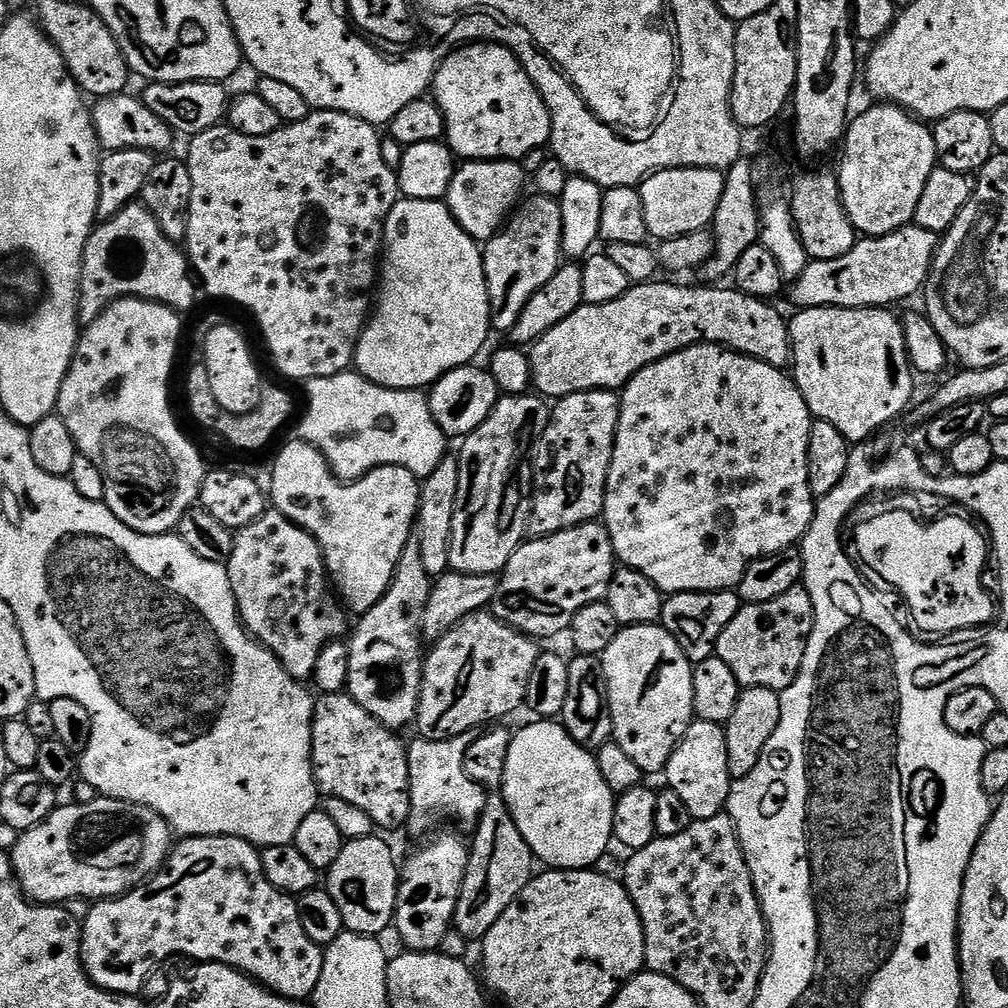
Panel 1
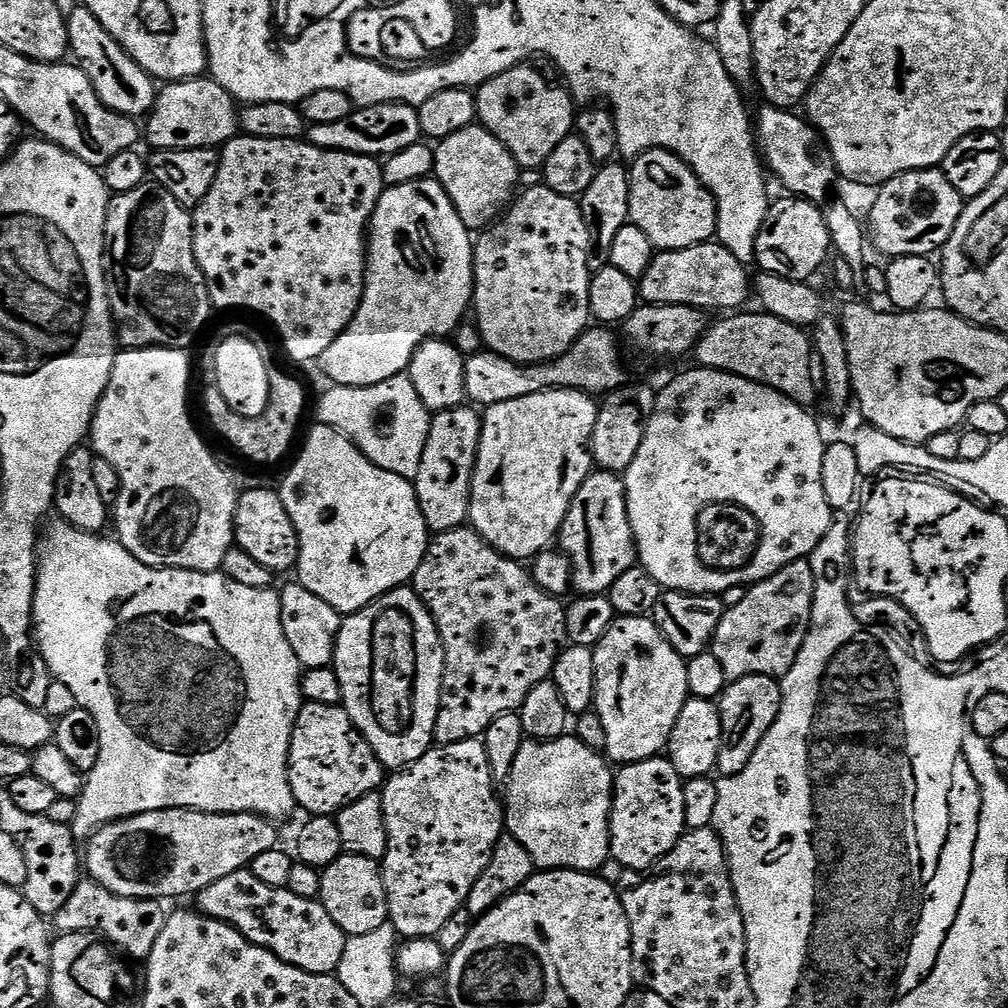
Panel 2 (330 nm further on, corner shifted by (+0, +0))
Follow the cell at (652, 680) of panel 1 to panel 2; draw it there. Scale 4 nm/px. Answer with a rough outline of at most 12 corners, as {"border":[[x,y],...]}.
{"border":[[620,616],[594,651],[607,759],[661,755],[690,698],[655,619]]}

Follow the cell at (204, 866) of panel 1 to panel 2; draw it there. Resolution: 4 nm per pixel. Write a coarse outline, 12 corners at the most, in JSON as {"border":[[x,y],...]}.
{"border":[[251,870],[196,893],[230,925],[295,968],[326,976],[344,931],[319,899],[266,886]]}

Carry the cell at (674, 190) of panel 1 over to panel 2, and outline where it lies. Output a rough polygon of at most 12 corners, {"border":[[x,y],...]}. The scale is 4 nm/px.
{"border":[[662,148],[630,164],[628,219],[653,249],[707,244],[716,199]]}

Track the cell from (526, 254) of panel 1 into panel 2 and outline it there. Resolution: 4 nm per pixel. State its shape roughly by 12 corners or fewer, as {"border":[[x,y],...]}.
{"border":[[530,188],[479,233],[474,323],[519,364],[590,324],[579,203]]}

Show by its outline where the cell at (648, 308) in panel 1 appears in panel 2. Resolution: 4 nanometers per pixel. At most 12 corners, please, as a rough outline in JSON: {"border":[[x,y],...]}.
{"border":[[589,327],[566,354],[464,362],[468,400],[514,402],[551,388],[593,398],[624,387],[615,331]]}

